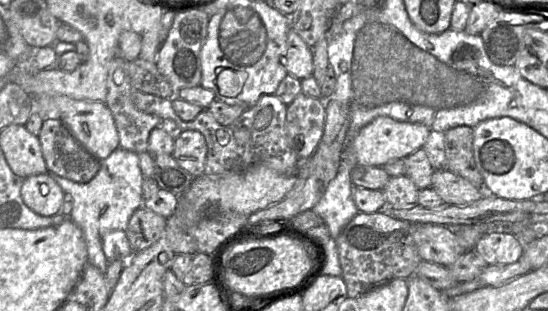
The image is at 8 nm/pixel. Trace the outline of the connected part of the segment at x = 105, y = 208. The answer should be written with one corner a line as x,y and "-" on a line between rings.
118,147
106,159
100,161
95,177
87,183
78,183
53,172
47,172
60,185
65,193
73,198
71,220
80,227
88,251
88,263
105,274
108,261
102,249
102,237
109,231
125,231
132,214
143,205
143,175
139,166
138,154

